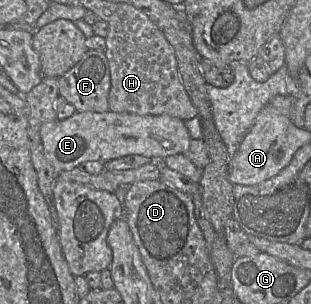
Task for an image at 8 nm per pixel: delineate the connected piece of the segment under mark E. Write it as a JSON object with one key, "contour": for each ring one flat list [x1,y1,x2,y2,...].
{"contour":[[75,112,64,119,50,121,40,129,44,154,50,164,59,173,78,167,87,161,102,163,126,155,142,155,152,161,163,161,164,158,184,154,188,149,191,136,182,119,161,115,137,115,106,112]]}

